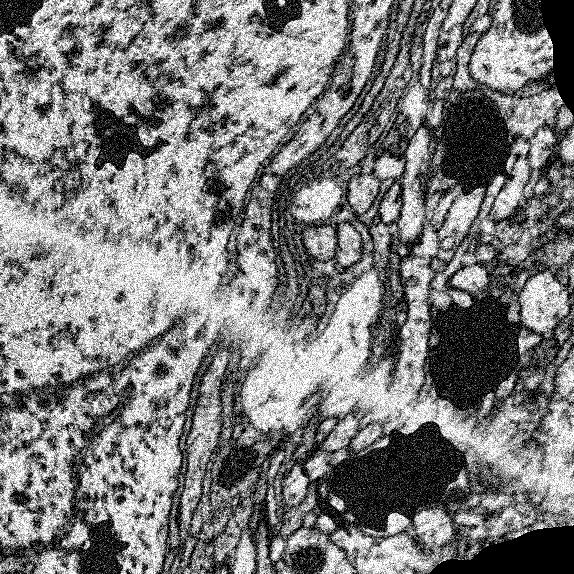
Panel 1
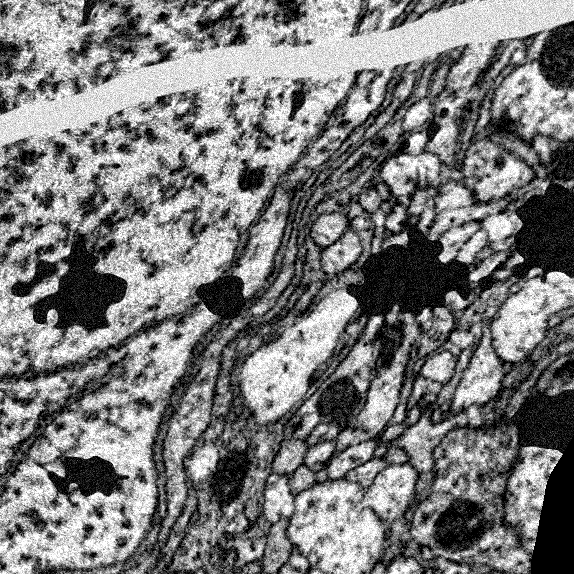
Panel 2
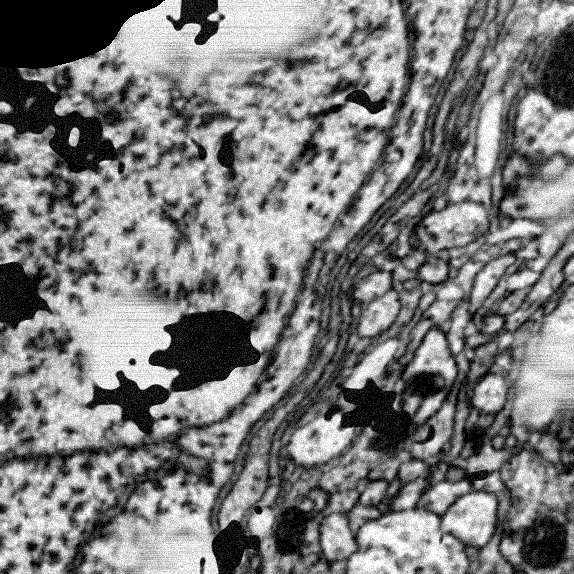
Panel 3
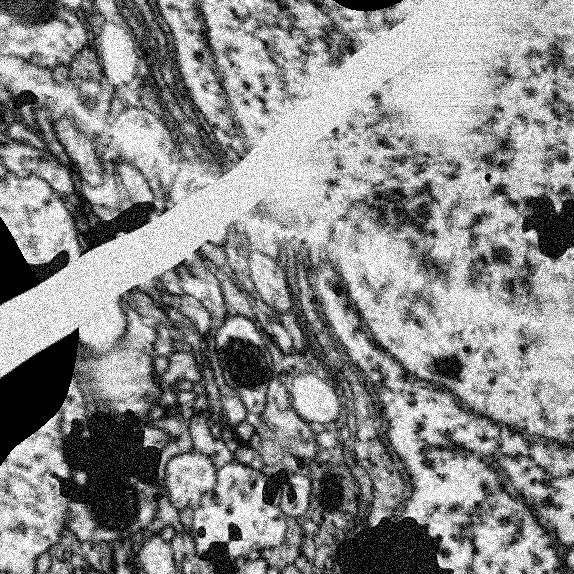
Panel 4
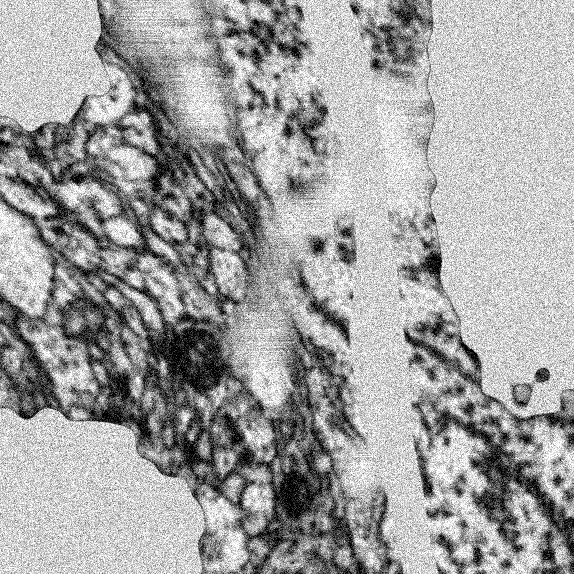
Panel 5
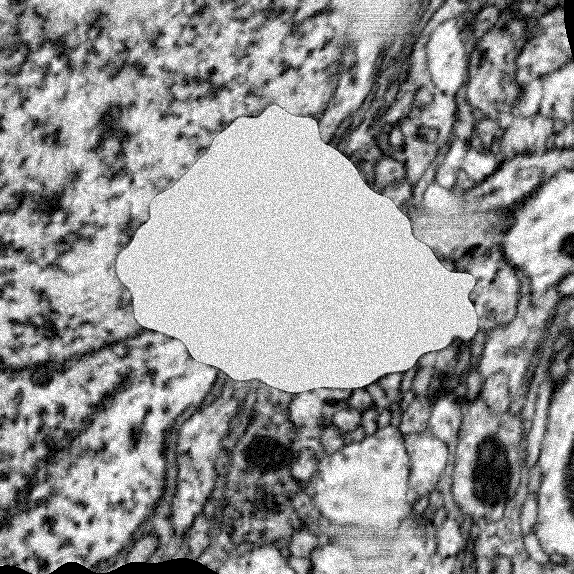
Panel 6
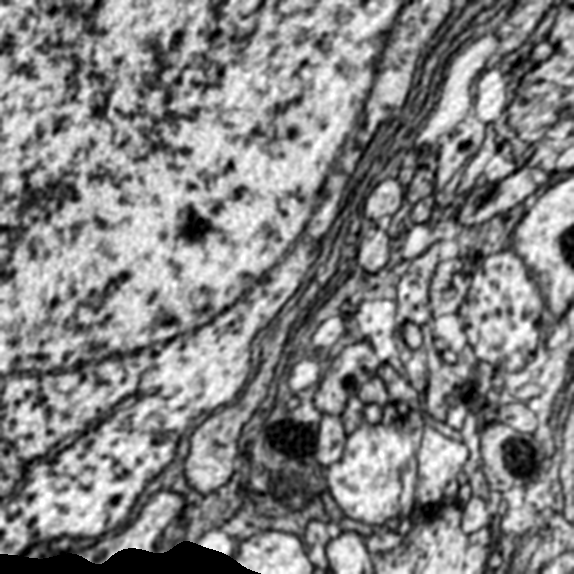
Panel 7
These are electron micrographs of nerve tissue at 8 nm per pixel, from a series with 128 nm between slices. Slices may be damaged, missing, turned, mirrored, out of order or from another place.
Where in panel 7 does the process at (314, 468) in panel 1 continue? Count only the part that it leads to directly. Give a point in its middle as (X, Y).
(351, 417)

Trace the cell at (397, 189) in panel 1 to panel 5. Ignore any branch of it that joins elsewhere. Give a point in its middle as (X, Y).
(169, 229)

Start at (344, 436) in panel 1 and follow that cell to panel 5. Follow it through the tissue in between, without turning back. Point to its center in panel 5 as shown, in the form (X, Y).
(224, 462)

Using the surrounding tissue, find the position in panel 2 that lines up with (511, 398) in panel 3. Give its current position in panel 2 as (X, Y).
(459, 376)

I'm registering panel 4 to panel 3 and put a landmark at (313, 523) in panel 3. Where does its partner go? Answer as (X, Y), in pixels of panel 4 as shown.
(312, 484)

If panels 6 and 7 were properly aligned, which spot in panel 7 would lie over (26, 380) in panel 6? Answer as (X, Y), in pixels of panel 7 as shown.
(37, 385)

